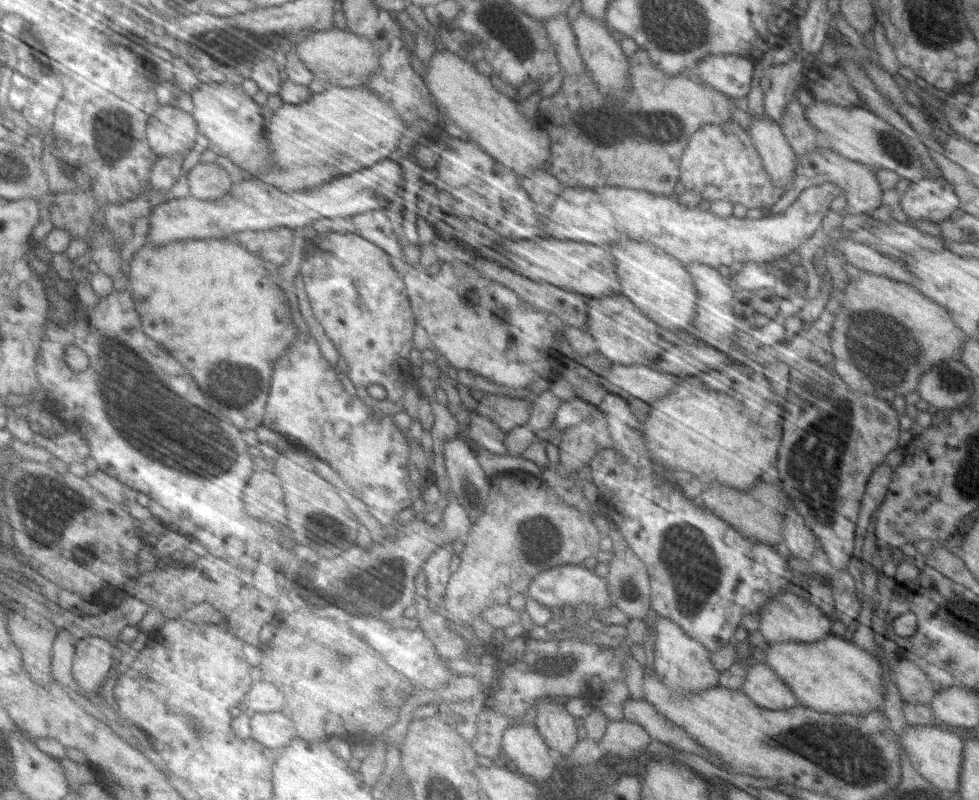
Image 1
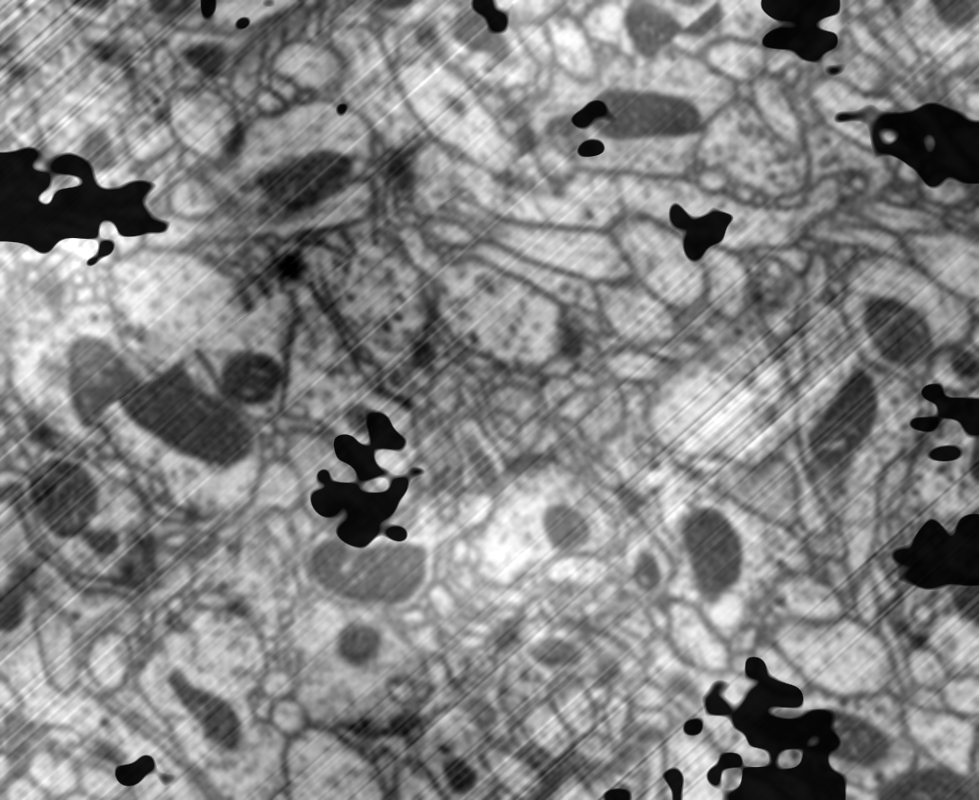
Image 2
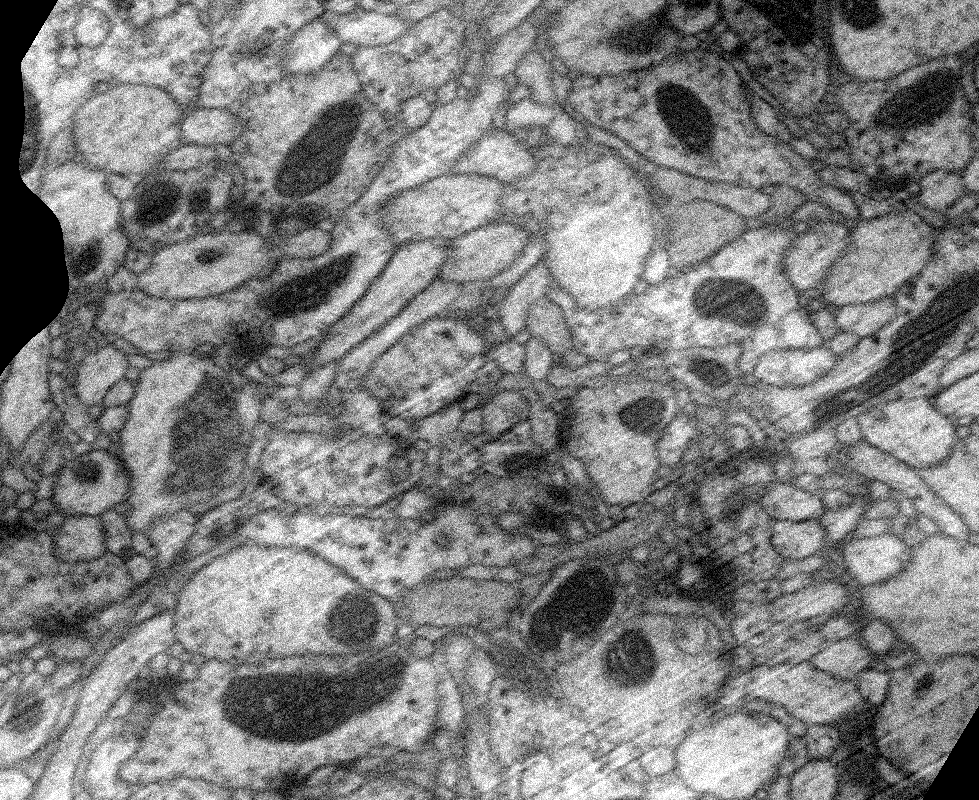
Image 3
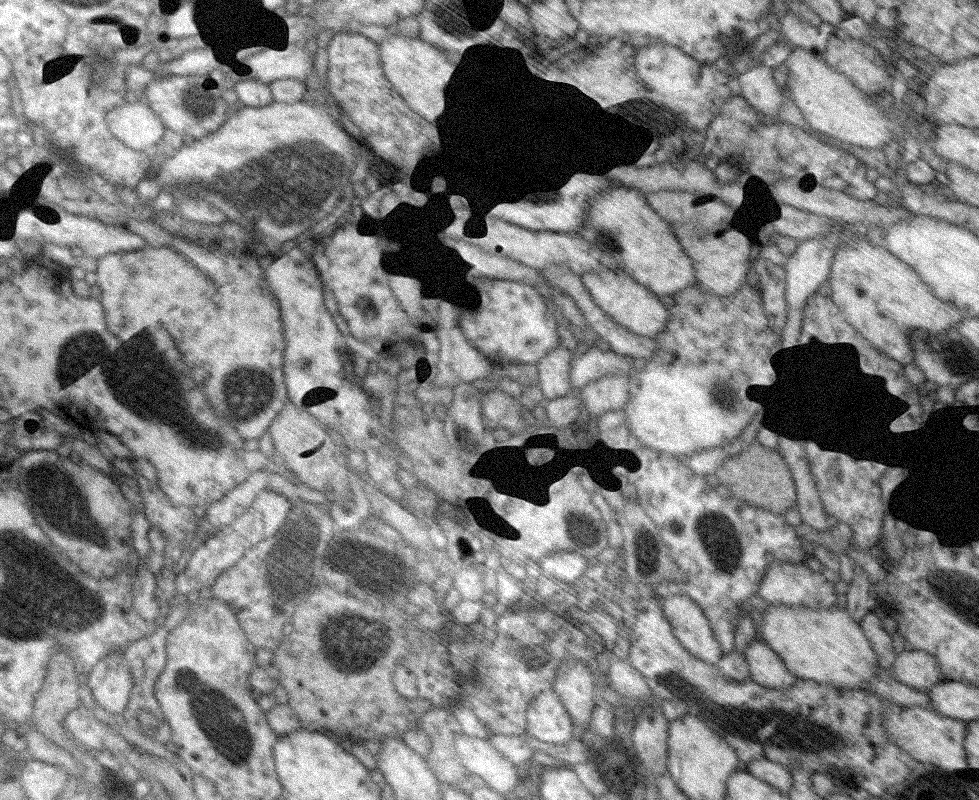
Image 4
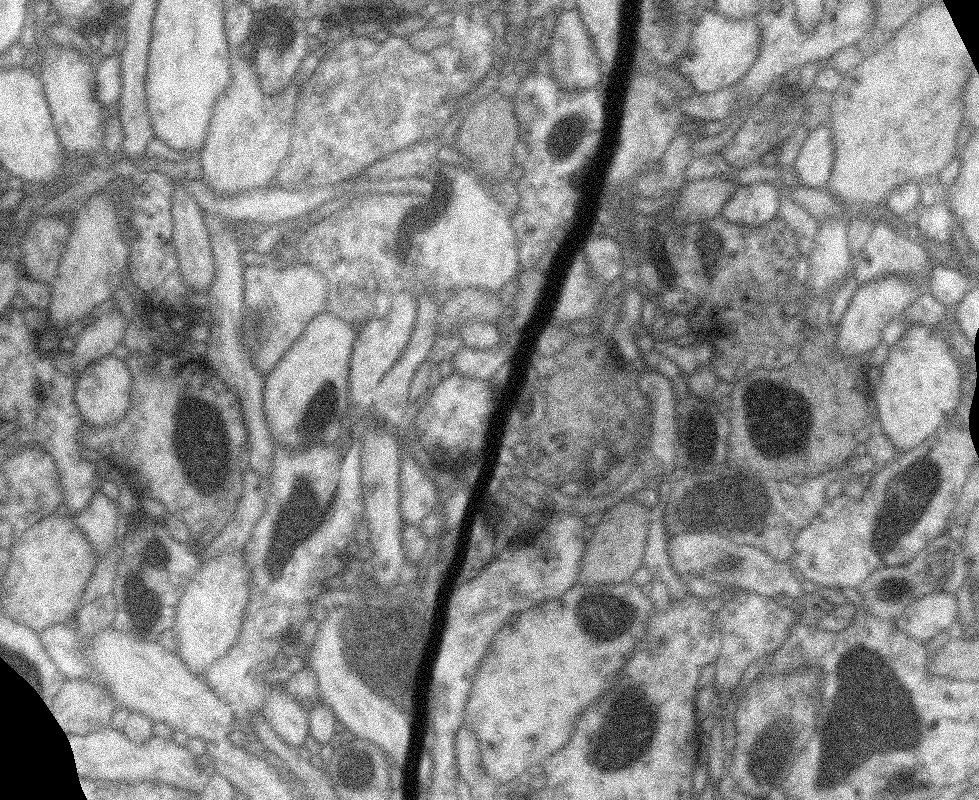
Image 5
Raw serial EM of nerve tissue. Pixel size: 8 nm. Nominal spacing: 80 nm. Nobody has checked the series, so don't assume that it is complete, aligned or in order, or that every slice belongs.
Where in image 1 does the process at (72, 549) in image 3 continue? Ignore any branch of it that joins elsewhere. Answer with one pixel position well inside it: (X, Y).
(171, 131)

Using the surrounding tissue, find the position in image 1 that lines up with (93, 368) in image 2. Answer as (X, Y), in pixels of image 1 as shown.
(111, 356)

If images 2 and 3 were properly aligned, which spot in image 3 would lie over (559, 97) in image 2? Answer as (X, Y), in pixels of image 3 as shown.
(264, 163)

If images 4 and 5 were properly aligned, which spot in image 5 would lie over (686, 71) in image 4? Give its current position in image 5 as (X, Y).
(93, 367)

